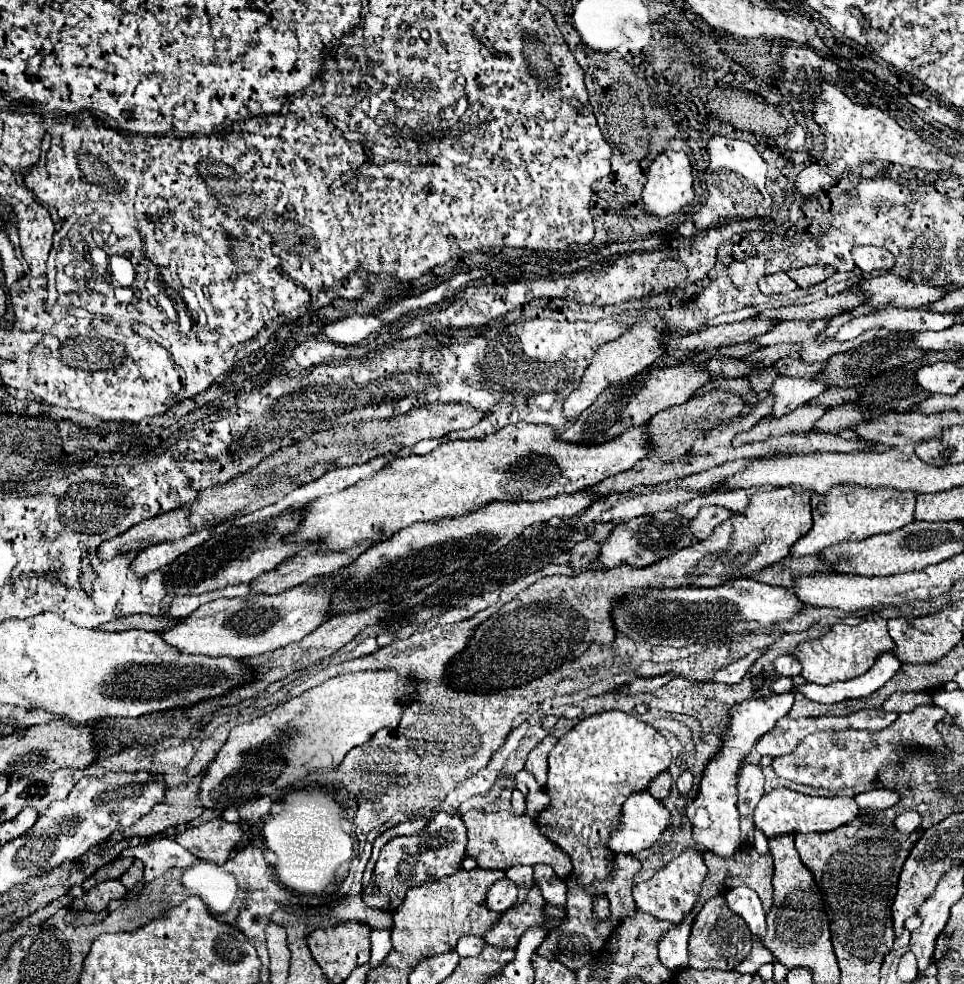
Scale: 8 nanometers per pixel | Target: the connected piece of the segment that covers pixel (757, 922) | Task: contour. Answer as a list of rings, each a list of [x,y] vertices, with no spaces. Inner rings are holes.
[[[739,886],[739,888],[731,888],[725,892],[725,900],[729,904],[729,908],[733,912],[737,912],[739,916],[745,918],[749,930],[753,934],[759,936],[759,940],[763,940],[765,936],[765,912],[761,908],[761,900],[759,896],[747,888],[747,886]]]

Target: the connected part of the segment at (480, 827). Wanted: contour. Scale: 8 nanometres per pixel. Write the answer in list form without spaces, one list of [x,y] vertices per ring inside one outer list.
[[[469,810],[463,816],[463,824],[467,828],[467,850],[465,856],[473,858],[479,868],[485,870],[507,870],[515,864],[549,864],[555,874],[563,880],[571,876],[571,858],[559,850],[549,838],[543,838],[539,834],[539,828],[535,826],[535,820],[529,816],[515,816],[513,812],[479,812]]]

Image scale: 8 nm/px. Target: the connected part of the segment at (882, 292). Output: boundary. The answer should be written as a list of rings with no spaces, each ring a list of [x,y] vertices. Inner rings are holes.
[[[885,272],[877,278],[863,280],[859,284],[863,292],[867,292],[867,302],[873,310],[881,310],[887,306],[907,306],[907,308],[921,308],[937,302],[947,294],[947,288],[937,288],[929,284],[915,284],[905,280],[893,272]]]

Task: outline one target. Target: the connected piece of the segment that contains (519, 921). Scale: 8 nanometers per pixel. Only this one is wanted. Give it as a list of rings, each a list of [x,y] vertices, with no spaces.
[[[531,886],[525,902],[503,912],[499,922],[495,926],[491,926],[491,930],[487,930],[487,934],[483,934],[483,940],[489,946],[515,948],[523,930],[527,930],[543,920],[543,902],[545,900],[541,896],[539,886]]]

